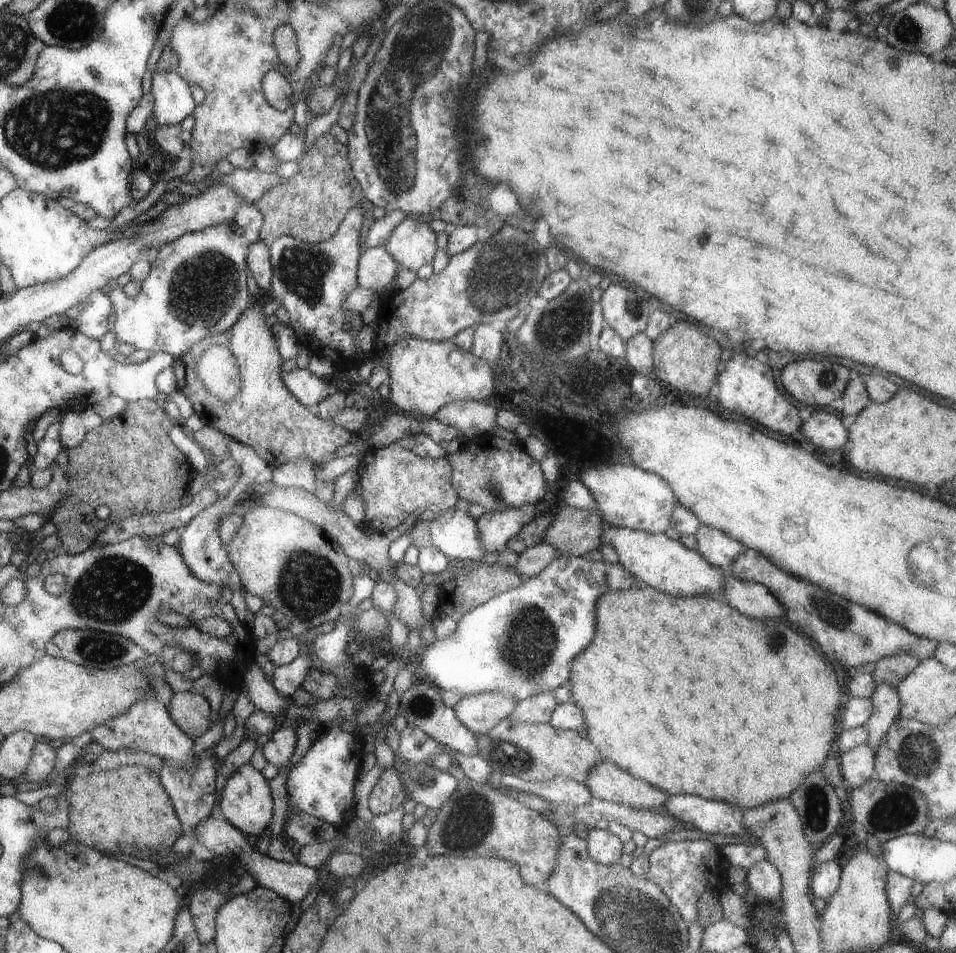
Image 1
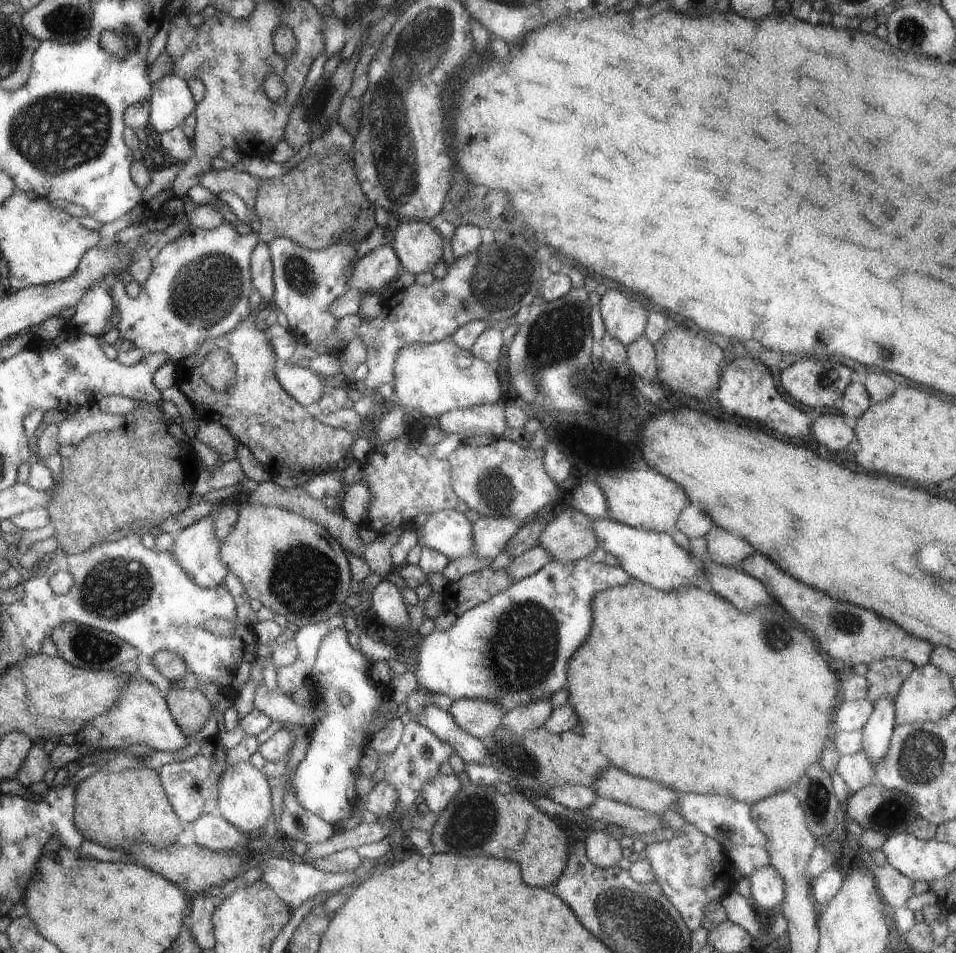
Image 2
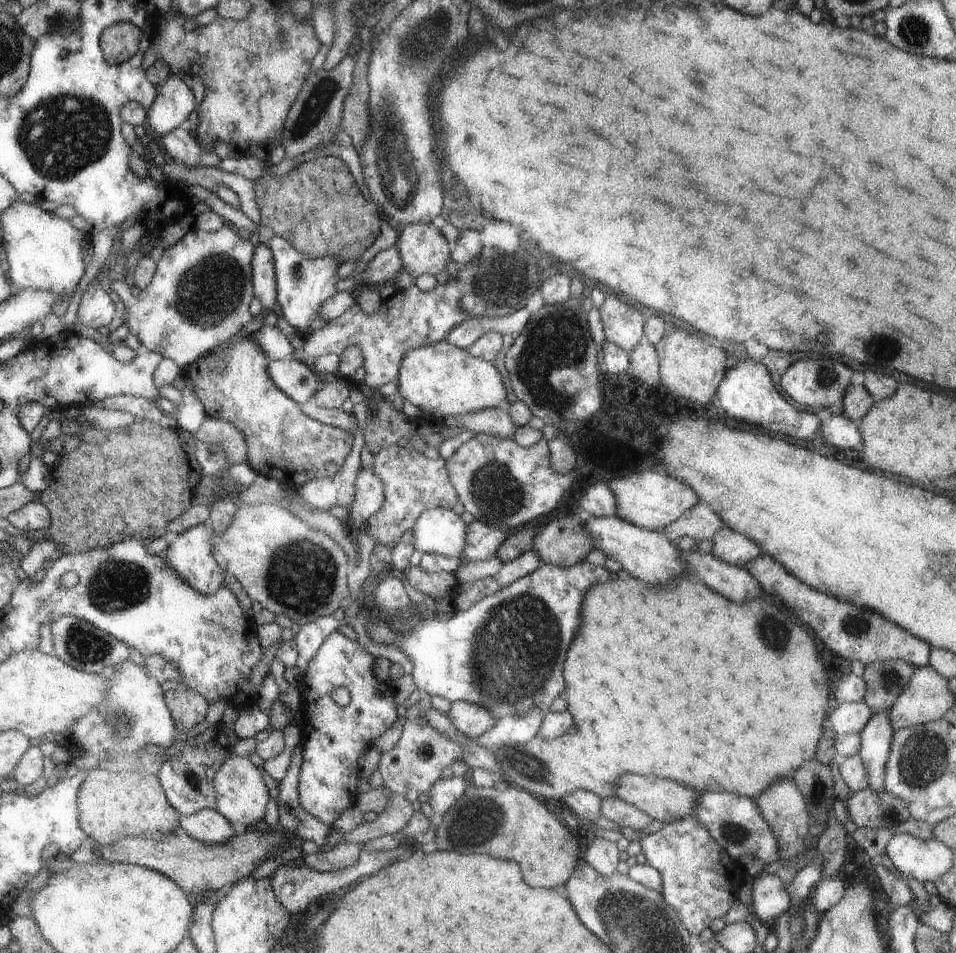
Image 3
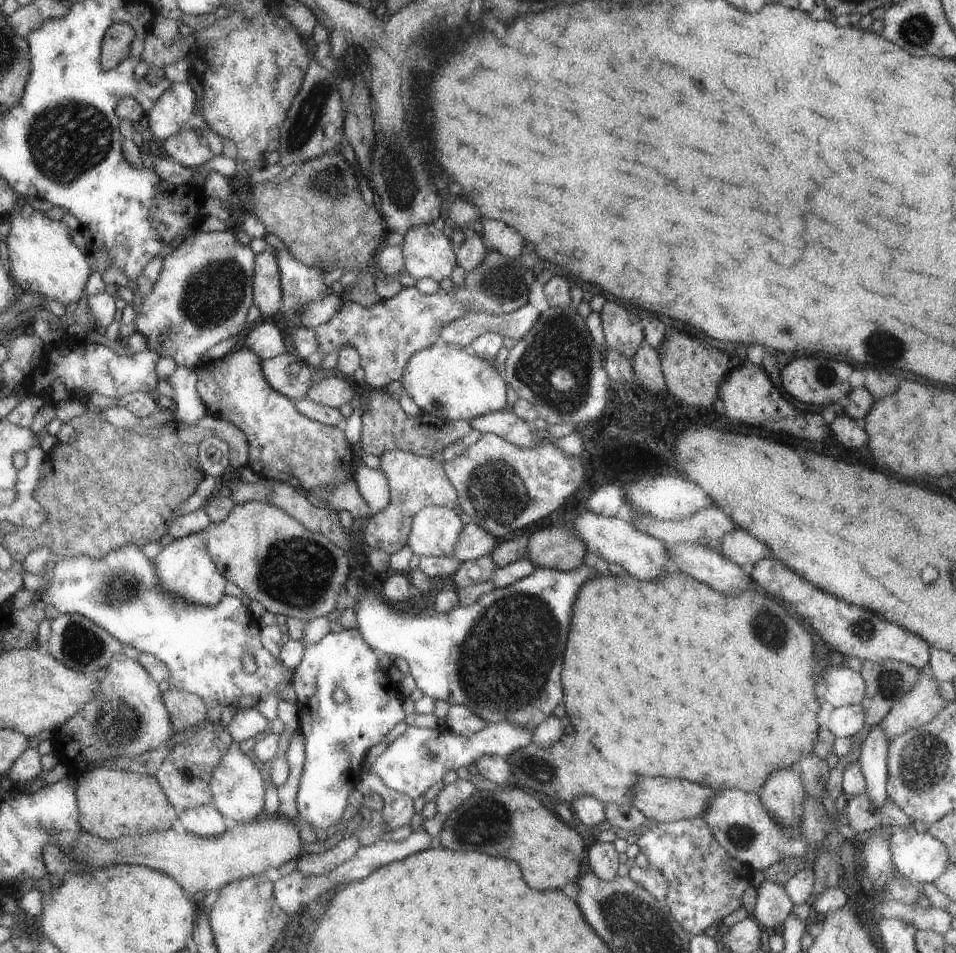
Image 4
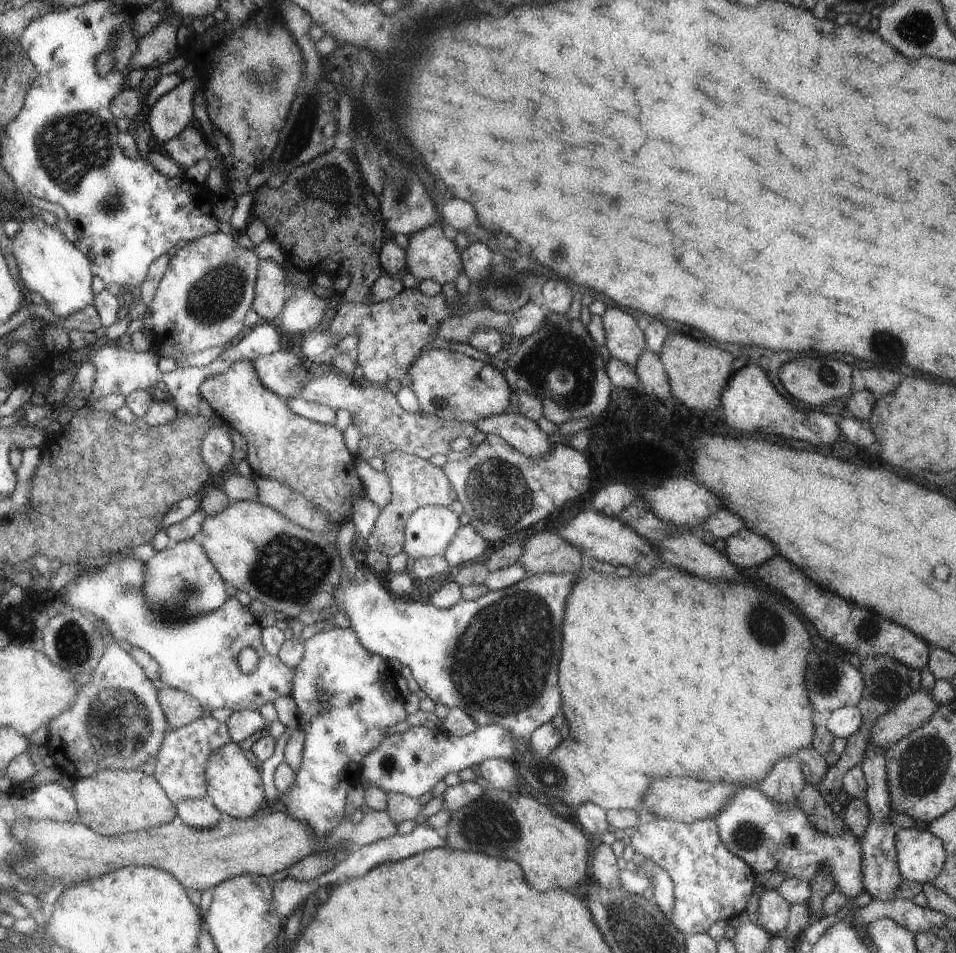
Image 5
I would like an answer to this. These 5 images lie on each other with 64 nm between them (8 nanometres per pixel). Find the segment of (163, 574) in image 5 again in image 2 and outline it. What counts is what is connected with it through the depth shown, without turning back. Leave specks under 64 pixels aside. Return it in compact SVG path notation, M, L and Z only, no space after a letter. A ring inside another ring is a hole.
M220 504L212 505L209 514L202 516L198 521L192 522L189 526L179 531L173 544L170 546L172 557L179 563L179 566L193 579L193 582L200 587L214 587L223 584L225 575L230 570L219 558L220 542L214 535L213 515L219 512Z

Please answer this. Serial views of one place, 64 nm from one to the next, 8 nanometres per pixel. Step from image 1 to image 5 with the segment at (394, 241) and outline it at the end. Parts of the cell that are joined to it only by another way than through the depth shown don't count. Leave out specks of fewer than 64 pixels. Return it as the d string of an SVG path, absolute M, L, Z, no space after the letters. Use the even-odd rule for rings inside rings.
M432 224L418 230L416 233L409 235L409 231L406 232L408 237L408 244L406 249L406 268L405 272L411 273L417 280L429 279L438 282L443 285L445 282L453 282L458 272L462 271L460 253L455 250L455 245L452 240L448 240L444 235L440 234L439 229L442 228L442 224Z

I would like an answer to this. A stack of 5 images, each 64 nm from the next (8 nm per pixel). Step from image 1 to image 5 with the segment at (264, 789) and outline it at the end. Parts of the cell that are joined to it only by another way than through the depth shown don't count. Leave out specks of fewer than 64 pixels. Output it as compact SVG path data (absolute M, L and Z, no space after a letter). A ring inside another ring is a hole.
M229 742L209 754L204 768L206 798L222 815L234 819L250 817L257 813L265 802L259 778L260 771L245 755L237 743Z

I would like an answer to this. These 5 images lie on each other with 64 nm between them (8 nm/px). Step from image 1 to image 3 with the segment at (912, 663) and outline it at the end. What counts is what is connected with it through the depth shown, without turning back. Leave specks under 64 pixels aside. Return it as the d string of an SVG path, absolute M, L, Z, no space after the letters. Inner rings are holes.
M882 660L864 665L866 689L862 701L873 713L889 710L913 674L914 666L905 661Z

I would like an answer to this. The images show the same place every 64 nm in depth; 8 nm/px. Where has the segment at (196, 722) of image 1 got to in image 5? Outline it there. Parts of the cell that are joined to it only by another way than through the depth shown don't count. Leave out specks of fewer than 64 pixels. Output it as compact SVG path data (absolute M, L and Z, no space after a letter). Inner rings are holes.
M163 686L156 692L169 728L179 728L201 717L201 703L186 692Z

